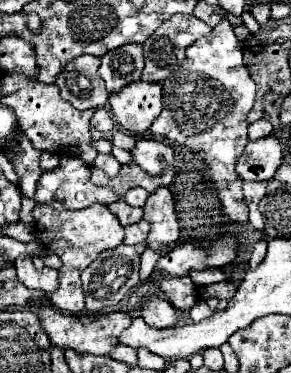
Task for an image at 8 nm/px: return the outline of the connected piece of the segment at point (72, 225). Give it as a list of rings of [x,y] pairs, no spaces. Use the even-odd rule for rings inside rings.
[[[36,203],[32,215],[36,219],[36,237],[62,259],[62,267],[58,269],[60,285],[50,295],[54,307],[58,307],[60,311],[72,311],[72,315],[84,313],[84,295],[82,295],[82,287],[80,287],[80,273],[96,259],[96,255],[100,251],[112,249],[122,243],[124,227],[108,211],[106,205],[92,205],[86,209],[78,209],[78,211],[70,211],[70,209],[56,211],[48,205]]]

